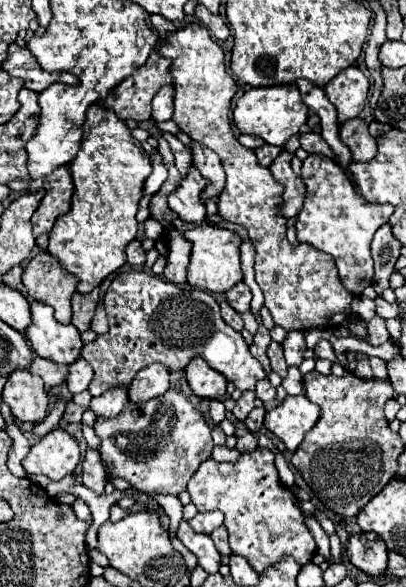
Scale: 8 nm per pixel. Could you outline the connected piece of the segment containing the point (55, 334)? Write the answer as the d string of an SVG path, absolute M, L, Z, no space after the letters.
M31 302L33 322L25 336L33 352L55 364L73 364L81 356L83 340L73 324L59 324L53 318L53 308Z

